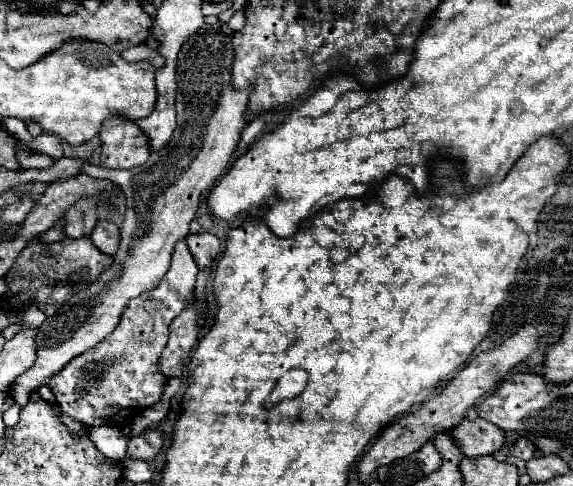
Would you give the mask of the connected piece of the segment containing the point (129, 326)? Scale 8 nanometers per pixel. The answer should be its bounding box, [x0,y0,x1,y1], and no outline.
[48,242,198,428]

